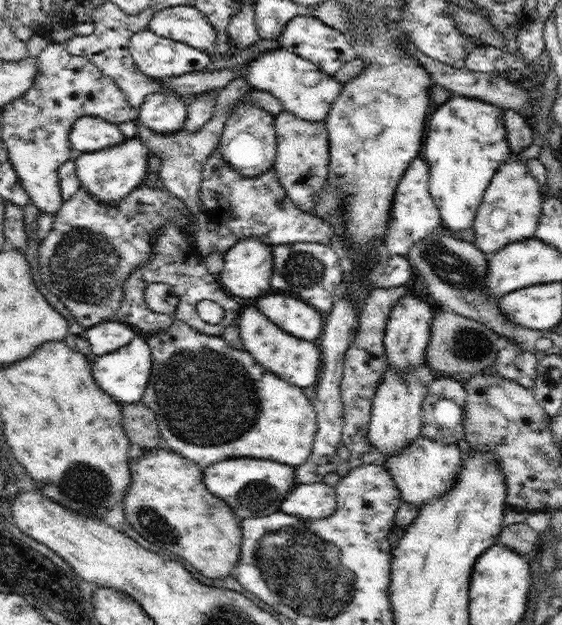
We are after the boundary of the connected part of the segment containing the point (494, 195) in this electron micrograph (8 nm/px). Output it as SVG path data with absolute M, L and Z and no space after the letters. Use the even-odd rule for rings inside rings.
M512 152L512 155L500 164L499 172L494 174L484 201L476 212L473 223L476 247L486 254L495 253L508 244L535 237L543 196L544 190L530 173L527 162L520 160L518 153Z

